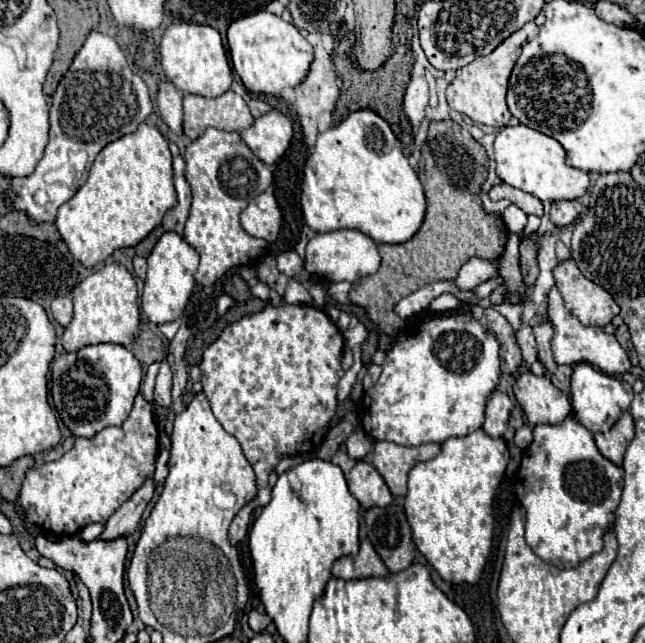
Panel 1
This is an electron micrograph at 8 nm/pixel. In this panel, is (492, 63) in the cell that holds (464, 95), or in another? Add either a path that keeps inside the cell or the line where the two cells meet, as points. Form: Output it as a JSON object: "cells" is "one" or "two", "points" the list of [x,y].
{"cells":"one","points":[[484,86]]}

